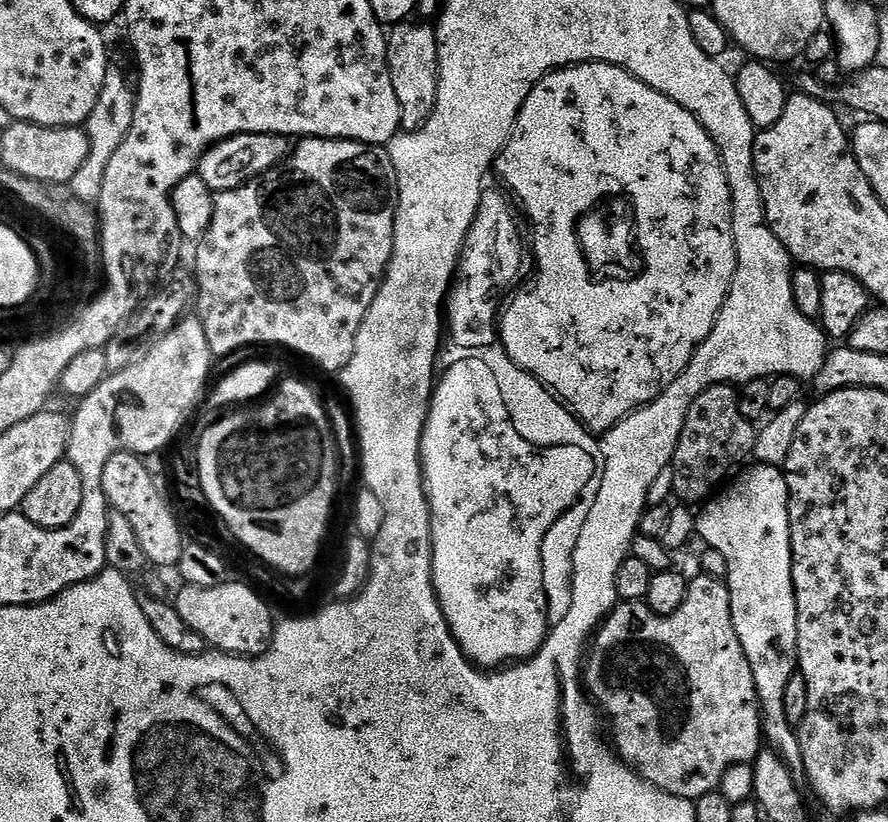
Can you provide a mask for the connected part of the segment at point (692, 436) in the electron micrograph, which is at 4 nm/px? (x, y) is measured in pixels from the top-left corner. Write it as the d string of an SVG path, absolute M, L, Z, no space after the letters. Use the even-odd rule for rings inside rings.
M715 384L710 390L698 394L694 406L690 406L690 414L686 414L682 438L678 438L671 462L675 499L688 506L707 501L729 479L728 471L739 469L745 463L743 460L755 453L757 433L757 425L742 414L738 392L733 385Z

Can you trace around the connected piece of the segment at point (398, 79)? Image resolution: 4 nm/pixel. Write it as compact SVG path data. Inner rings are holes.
M428 22L397 24L387 33L390 82L400 107L400 126L405 132L417 132L434 114L440 85L440 59L435 27Z

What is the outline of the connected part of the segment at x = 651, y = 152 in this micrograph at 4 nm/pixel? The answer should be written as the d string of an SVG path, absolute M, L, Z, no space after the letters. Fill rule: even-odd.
M597 62L558 68L536 83L532 93L520 107L518 118L514 122L512 132L508 135L508 141L504 143L504 149L501 150L494 168L497 173L500 171L500 176L504 179L505 186L503 187L513 197L516 195L520 199L525 214L532 219L530 252L531 255L532 252L536 255L536 277L512 301L511 299L507 301L508 309L505 307L500 316L502 342L510 358L514 358L519 368L526 370L534 378L538 378L548 391L556 392L562 398L572 400L572 404L576 404L576 412L581 416L582 422L590 425L589 432L593 434L608 432L632 412L654 402L664 393L666 386L670 386L670 382L674 382L674 378L678 378L678 374L686 370L698 346L708 337L710 330L714 330L714 322L728 296L736 273L736 243L732 233L732 195L730 186L726 182L724 164L720 161L720 151L716 149L716 144L707 130L700 125L698 118L690 114L690 110L666 98L666 94L646 86L646 82L634 78L625 68L619 68L617 64ZM613 198L626 198L631 211L639 217L639 227L641 224L642 227L648 228L648 236L640 240L640 248L644 251L644 273L634 277L633 280L600 280L595 284L592 281L593 269L588 267L588 260L580 248L578 225L589 212ZM548 211L556 212L556 220L548 220Z

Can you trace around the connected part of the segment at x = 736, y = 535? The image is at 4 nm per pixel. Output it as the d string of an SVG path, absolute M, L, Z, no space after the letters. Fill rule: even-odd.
M760 462L755 466L757 468L745 467L736 481L733 479L727 487L717 491L699 509L696 518L696 536L704 539L708 543L705 545L711 551L722 554L722 558L726 558L728 567L726 583L730 594L734 630L738 634L738 642L742 642L746 662L750 662L750 674L754 674L754 686L760 699L763 739L771 751L777 752L784 759L791 772L800 774L804 771L800 738L797 729L792 728L790 722L786 722L786 706L782 706L786 698L786 685L798 672L796 659L798 614L796 613L796 591L792 581L788 487L783 471L775 463Z

